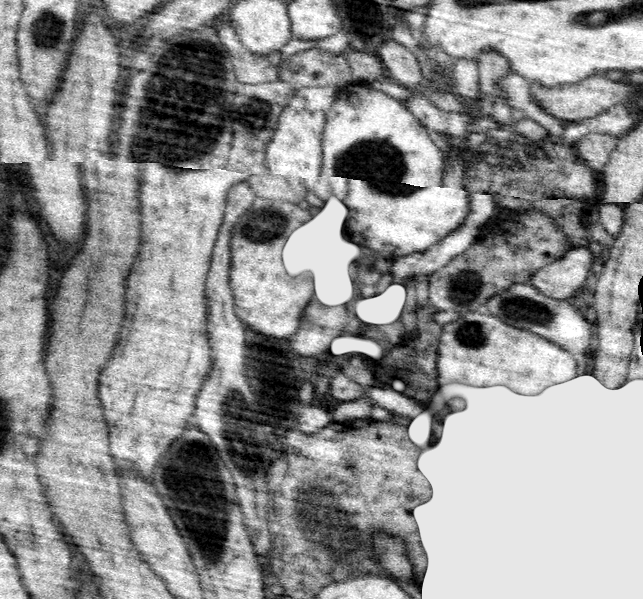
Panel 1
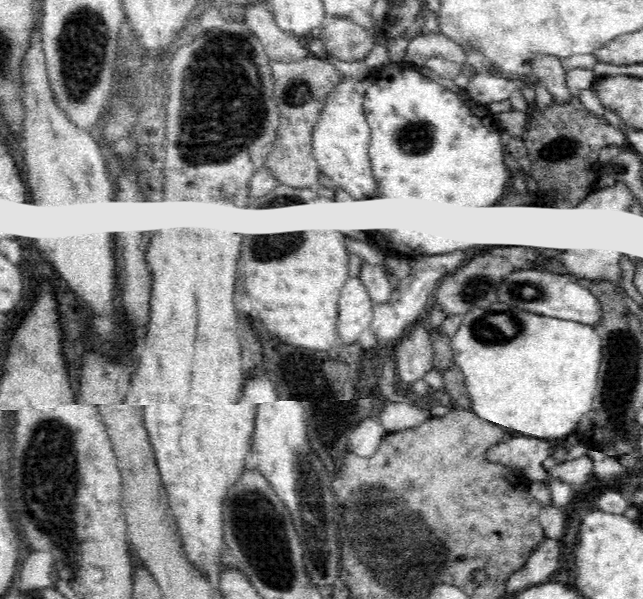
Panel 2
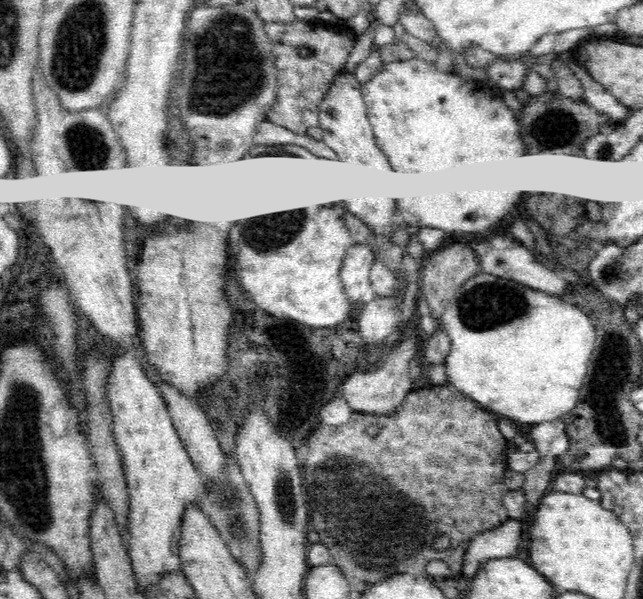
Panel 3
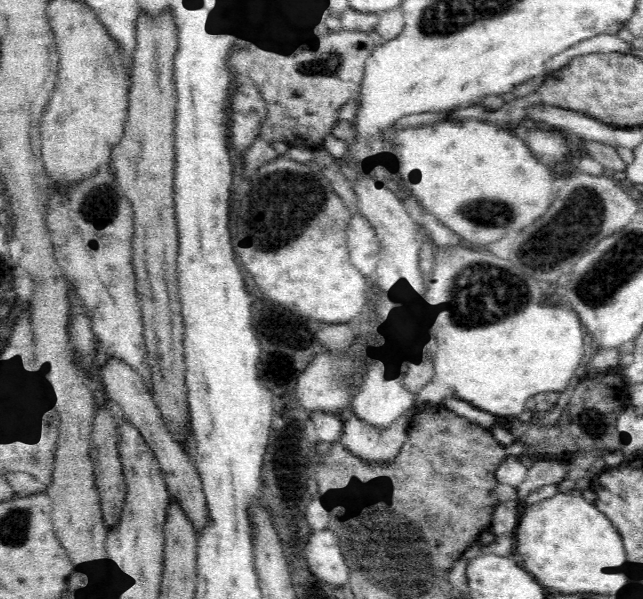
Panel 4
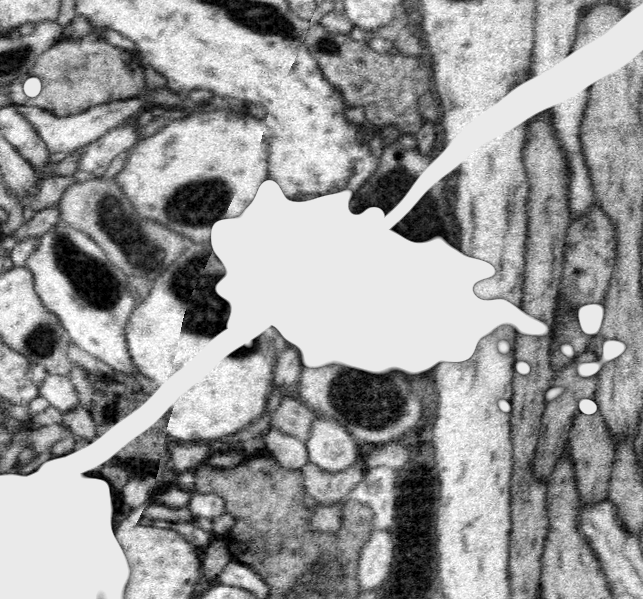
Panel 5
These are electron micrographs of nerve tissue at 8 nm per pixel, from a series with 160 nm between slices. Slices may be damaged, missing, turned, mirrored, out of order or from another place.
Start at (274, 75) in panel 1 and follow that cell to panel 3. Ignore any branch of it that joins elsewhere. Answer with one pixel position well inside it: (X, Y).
(271, 6)

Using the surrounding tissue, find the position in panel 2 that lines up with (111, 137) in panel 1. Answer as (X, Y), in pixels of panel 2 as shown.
(151, 125)

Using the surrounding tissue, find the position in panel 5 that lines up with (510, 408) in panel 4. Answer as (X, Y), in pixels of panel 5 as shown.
(194, 430)

